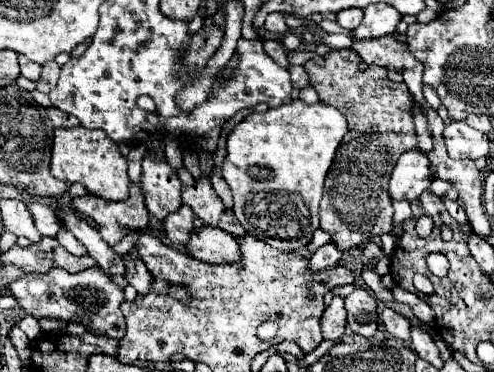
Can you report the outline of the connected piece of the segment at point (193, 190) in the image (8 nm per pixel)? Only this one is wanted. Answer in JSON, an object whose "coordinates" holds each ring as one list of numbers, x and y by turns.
{"coordinates":[[201,177,193,187,183,189,181,199,185,205,193,209,193,213,203,221,203,225,209,225,209,227,215,227,221,213,225,211,225,205,213,193,207,177]]}

